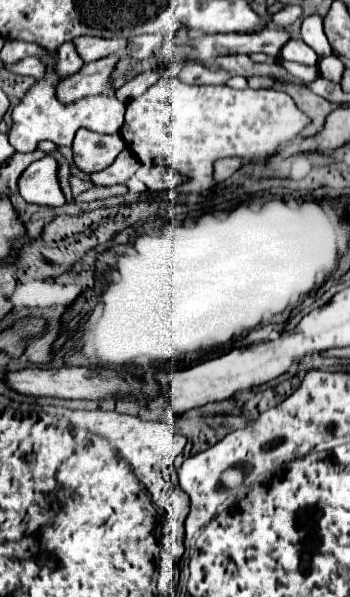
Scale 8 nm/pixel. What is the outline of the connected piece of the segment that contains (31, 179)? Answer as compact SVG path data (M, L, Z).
M45 156L23 170L19 176L19 194L25 202L43 206L63 206L65 198L57 182L57 162Z

